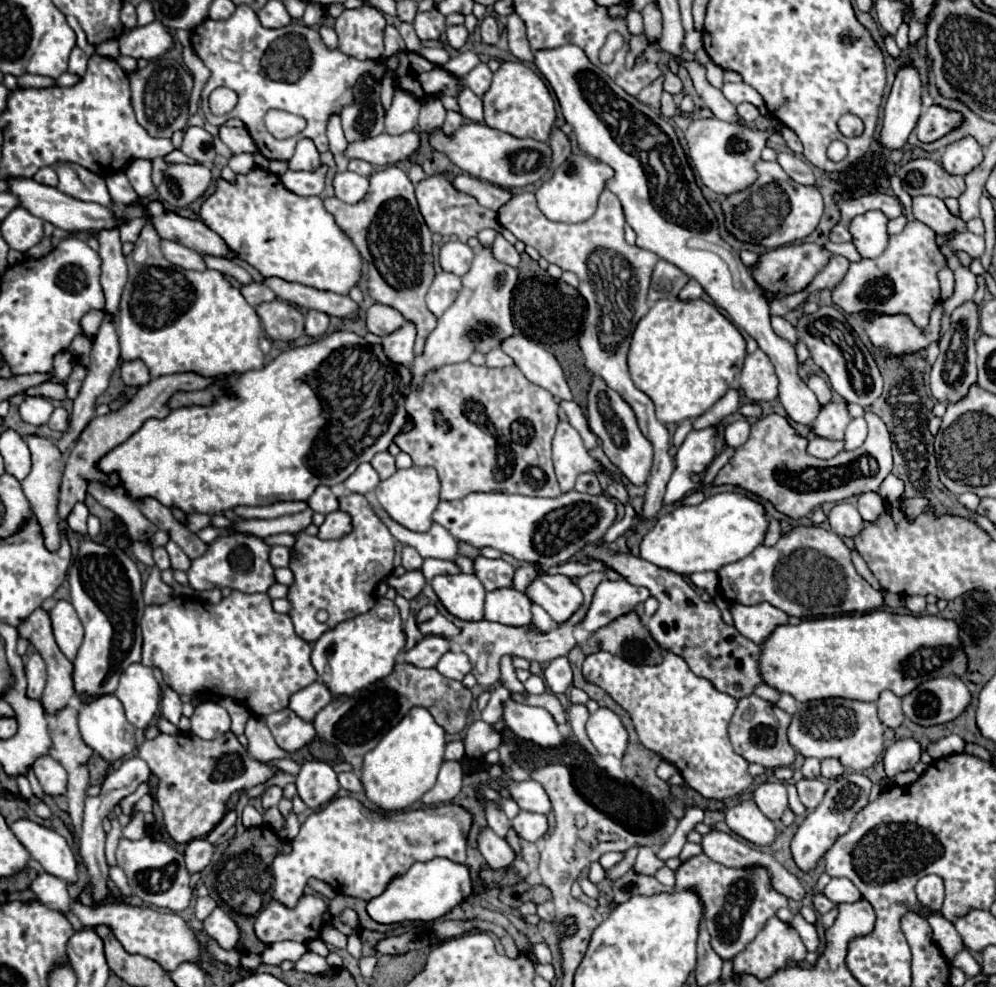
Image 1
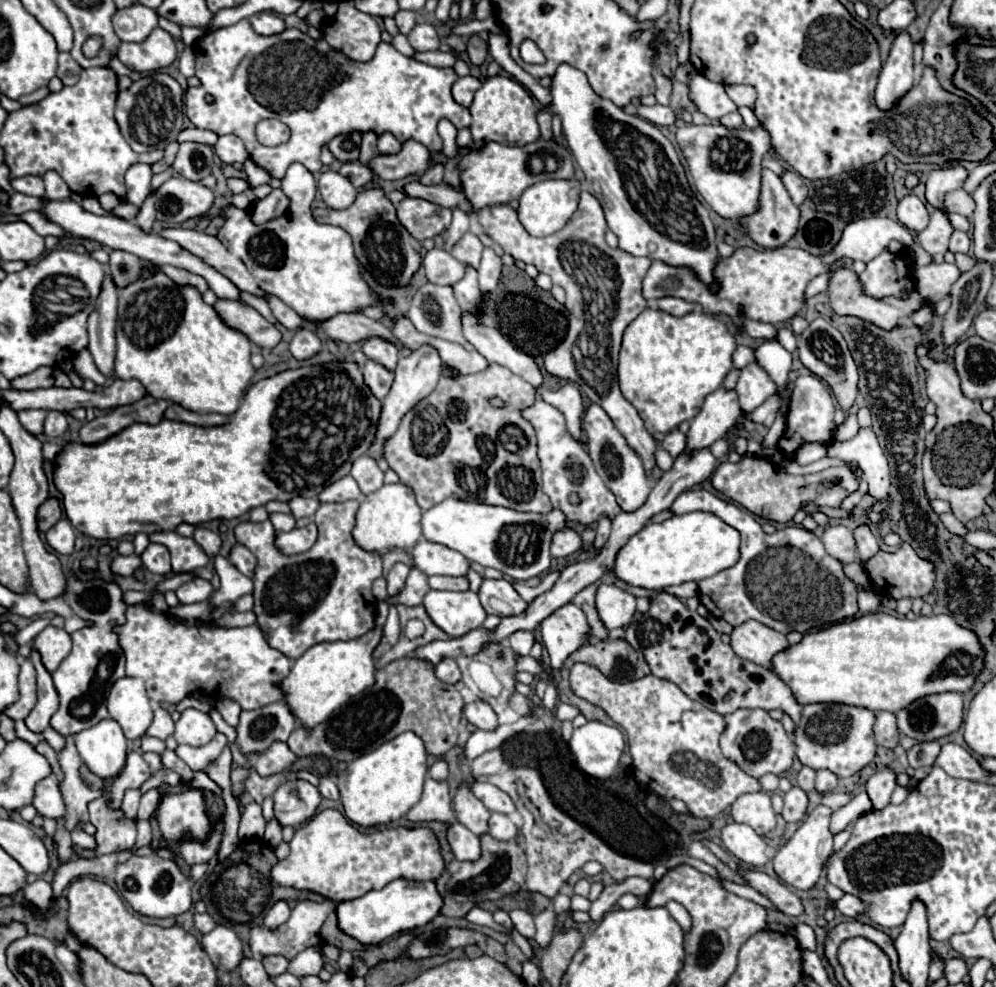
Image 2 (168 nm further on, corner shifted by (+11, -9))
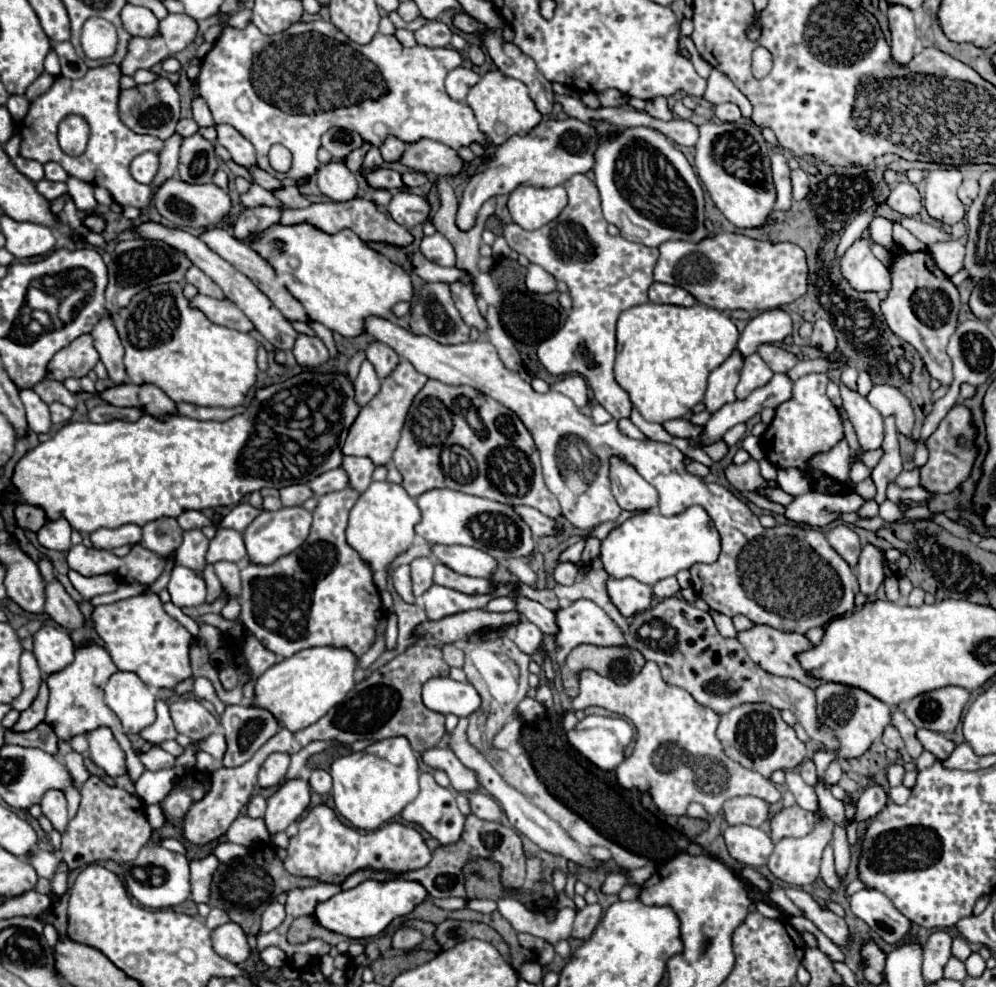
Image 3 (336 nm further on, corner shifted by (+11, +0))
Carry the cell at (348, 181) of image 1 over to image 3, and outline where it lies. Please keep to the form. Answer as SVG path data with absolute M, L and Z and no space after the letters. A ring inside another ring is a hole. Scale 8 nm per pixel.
M336 160L320 166L320 170L316 172L316 180L320 192L334 202L352 200L358 190L356 176L348 170L348 166L344 166L344 162Z

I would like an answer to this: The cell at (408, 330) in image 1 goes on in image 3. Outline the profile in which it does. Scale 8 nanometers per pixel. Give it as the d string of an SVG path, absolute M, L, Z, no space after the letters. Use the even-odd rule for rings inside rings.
M368 360L362 362L354 386L356 386L356 402L360 406L366 406L378 394L378 390L380 390L380 378L378 378L374 366Z

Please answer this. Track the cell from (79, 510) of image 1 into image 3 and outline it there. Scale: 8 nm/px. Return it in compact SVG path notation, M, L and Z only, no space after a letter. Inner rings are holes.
M58 518L52 522L46 522L40 530L38 530L38 540L42 546L50 548L50 550L70 550L70 534L72 534L72 526L68 524L66 518Z

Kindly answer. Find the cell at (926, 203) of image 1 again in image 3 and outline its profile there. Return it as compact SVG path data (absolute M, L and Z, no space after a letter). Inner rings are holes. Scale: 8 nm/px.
M900 182L892 194L888 196L888 202L886 202L892 210L900 212L902 216L918 216L920 210L922 210L922 196L918 192L918 188L910 182Z

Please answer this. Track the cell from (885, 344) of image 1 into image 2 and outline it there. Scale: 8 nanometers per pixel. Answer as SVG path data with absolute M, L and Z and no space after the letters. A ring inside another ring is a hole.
M850 267L840 269L840 271L834 271L834 275L830 279L830 285L828 285L828 295L830 295L830 305L832 305L832 309L838 315L856 315L856 317L868 319L870 323L876 323L878 327L884 327L884 329L896 327L898 325L898 319L908 317L912 311L916 311L916 307L922 307L924 305L924 299L922 299L922 295L916 289L902 291L900 297L874 299L874 297L866 295L864 289L862 289L862 283L858 279L858 275Z

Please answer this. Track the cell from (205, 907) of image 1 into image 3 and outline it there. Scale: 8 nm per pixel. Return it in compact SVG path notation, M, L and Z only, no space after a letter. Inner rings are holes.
M212 908L204 922L206 922L206 926L212 930L212 928L216 928L216 926L220 926L220 924L228 922L228 920L230 920L230 918L228 918L228 914L226 914L226 912L222 912L220 908Z

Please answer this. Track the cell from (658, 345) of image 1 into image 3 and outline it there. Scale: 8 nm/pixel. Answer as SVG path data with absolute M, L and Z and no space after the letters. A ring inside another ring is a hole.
M646 302L640 306L628 308L620 314L616 338L618 338L616 364L614 364L616 382L630 394L634 408L638 408L644 420L662 424L666 420L684 418L698 402L702 402L708 374L714 368L718 368L736 350L740 332L724 312L714 308L706 308L700 304L682 308L682 306Z

